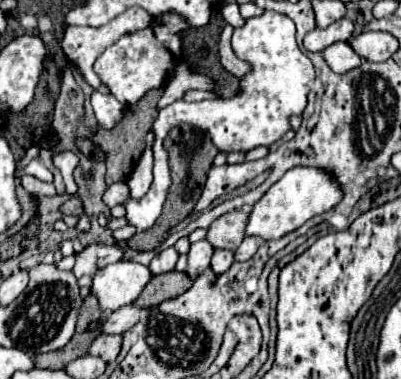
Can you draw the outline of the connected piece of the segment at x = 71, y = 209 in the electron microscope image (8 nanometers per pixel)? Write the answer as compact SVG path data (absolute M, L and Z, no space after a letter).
M71 195L59 209L63 215L81 215L83 213L83 203L77 195Z

